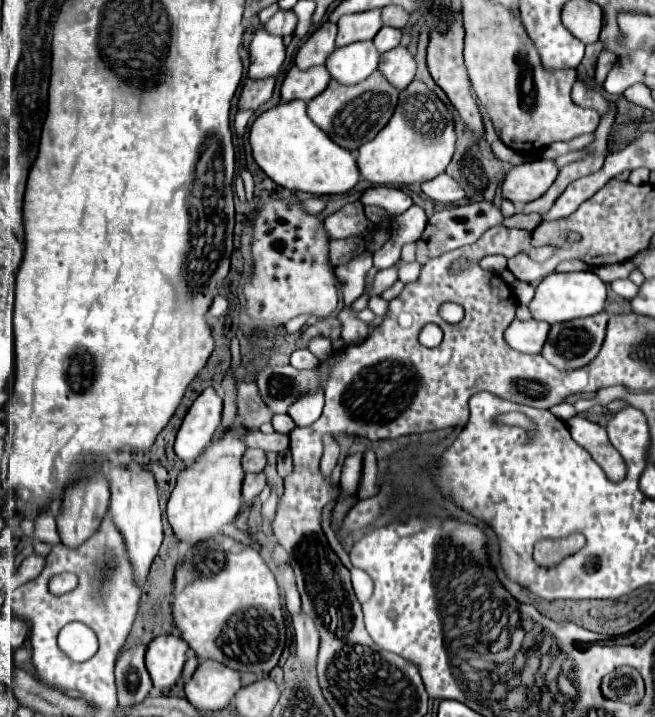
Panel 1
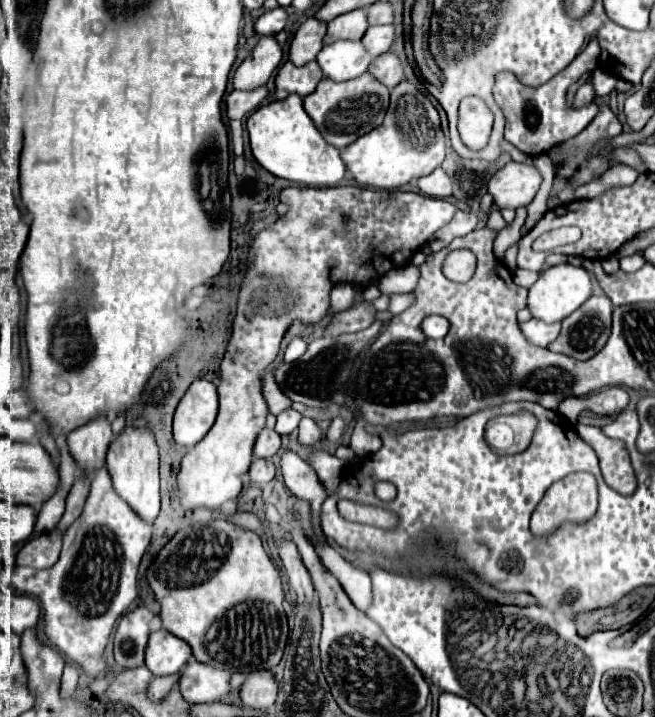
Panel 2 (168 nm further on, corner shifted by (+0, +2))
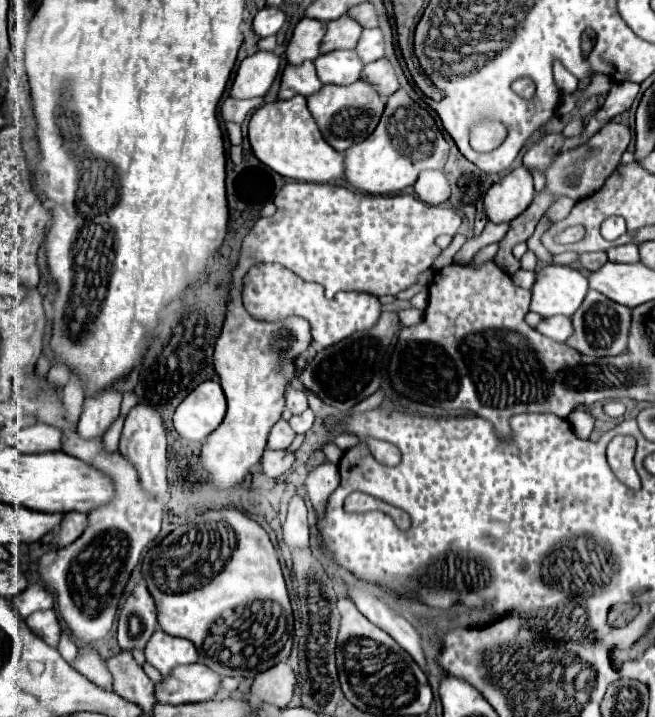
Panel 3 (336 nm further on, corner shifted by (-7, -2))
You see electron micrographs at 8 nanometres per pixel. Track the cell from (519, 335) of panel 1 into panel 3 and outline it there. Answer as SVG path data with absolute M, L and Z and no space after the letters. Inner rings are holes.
M550 317L550 319L542 319L536 327L542 335L554 339L554 341L560 341L564 343L570 335L572 335L572 321L568 317Z

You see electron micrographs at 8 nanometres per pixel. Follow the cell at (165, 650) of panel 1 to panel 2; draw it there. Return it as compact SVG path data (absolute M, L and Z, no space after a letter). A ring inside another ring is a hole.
M165 629L153 631L145 649L145 665L153 675L173 675L191 657L191 647Z

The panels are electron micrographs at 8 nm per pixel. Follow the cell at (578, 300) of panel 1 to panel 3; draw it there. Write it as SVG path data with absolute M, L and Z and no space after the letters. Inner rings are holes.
M548 265L536 273L530 311L542 317L572 317L588 293L588 279L572 267Z

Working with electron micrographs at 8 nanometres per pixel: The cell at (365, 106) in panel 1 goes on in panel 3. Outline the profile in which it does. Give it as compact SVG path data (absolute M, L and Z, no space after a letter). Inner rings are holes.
M356 81L346 87L324 85L318 93L308 97L308 109L310 109L312 117L316 119L320 133L340 153L346 151L348 147L364 141L376 129L376 125L384 113L384 107L386 107L386 101L366 81Z

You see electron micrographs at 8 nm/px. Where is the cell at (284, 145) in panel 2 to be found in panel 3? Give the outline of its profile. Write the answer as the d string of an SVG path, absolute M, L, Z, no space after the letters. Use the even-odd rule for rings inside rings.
M302 95L260 107L248 123L248 139L254 155L282 177L306 183L330 183L344 175L342 153L336 153L336 149L332 149L324 137L320 137L318 125L310 115Z

